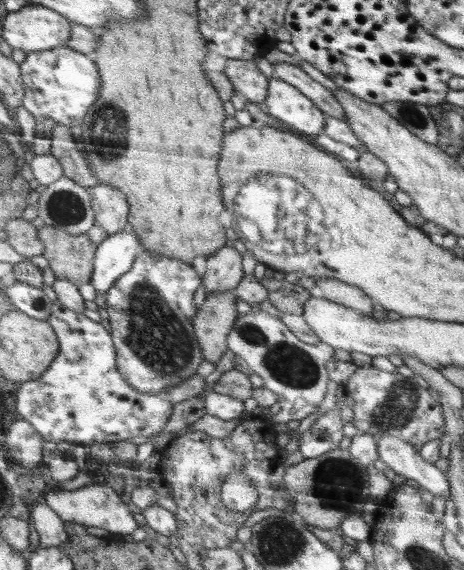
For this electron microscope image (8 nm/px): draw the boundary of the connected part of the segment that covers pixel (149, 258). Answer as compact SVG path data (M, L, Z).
M142 253L133 269L113 286L108 296L109 321L118 348L119 369L125 380L145 394L161 394L174 386L183 384L199 372L201 362L206 360L203 347L196 331L195 321L198 308L195 306L197 290L203 284L202 271L183 260L169 256L155 256L155 253Z

